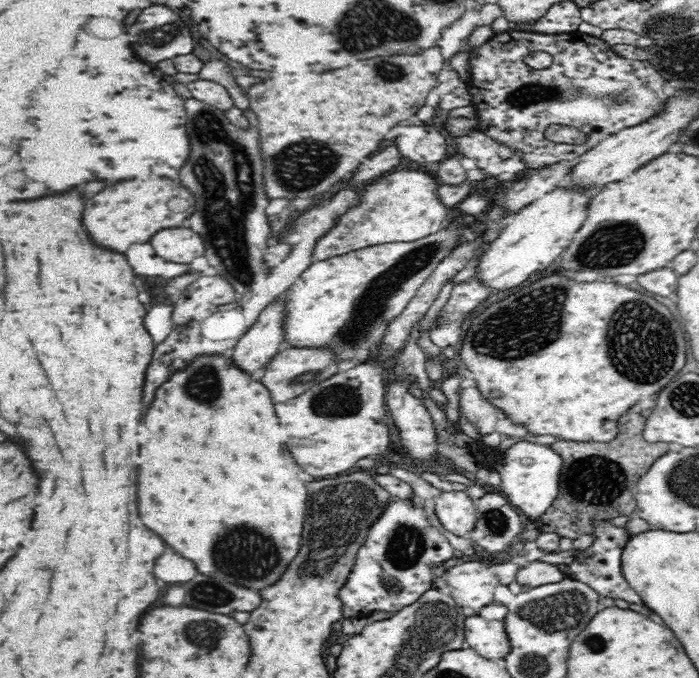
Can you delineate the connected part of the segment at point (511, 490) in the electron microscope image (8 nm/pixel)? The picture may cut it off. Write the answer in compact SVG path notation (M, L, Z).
M526 439L512 442L503 453L498 472L502 477L501 493L510 500L510 504L518 506L529 523L537 520L549 510L559 489L559 476L562 468L562 458L546 445L532 443Z

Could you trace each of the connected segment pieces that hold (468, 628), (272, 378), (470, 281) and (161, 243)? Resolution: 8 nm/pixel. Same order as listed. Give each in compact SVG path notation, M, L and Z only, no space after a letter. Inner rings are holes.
M479 614L467 616L464 636L467 646L486 658L504 658L508 654L509 640L503 620L488 620Z
M328 345L323 347L288 347L278 351L272 360L266 364L265 375L260 381L270 391L272 401L286 402L292 398L296 398L299 394L312 388L315 384L321 383L323 380L334 376L340 372L340 364L343 360L340 355L336 355L336 351Z
M474 275L453 286L450 296L440 308L435 325L429 330L429 338L441 350L455 345L462 336L462 324L470 312L474 312L486 298L490 298L492 288Z
M166 228L152 236L152 246L158 256L181 264L190 264L194 258L205 256L202 237L190 228Z

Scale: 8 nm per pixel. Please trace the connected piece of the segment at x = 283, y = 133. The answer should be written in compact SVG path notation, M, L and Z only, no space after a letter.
M439 45L414 56L382 56L360 60L352 66L328 74L284 74L246 89L248 106L258 120L259 153L263 164L263 189L269 200L317 198L342 183L364 158L369 158L386 134L398 122L414 116L439 84L438 75L445 61Z

